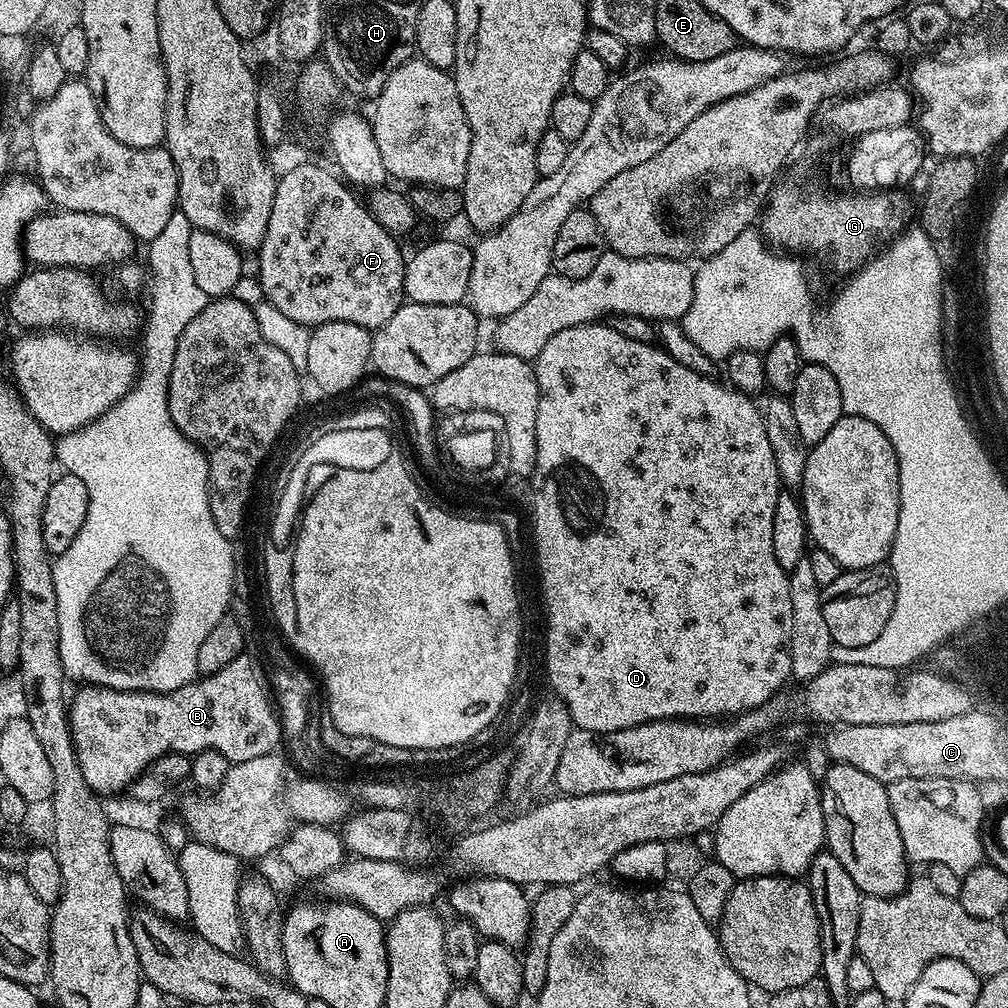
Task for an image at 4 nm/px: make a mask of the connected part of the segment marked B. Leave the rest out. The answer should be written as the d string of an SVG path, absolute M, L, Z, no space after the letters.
M245 654L234 658L230 662L226 662L226 666L222 666L222 670L201 675L195 682L182 686L173 692L166 693L123 692L122 690L114 690L113 688L99 688L97 684L77 687L80 689L77 690L76 697L70 700L70 703L67 705L68 727L72 731L72 745L76 749L77 765L82 772L82 778L86 780L86 786L101 798L115 797L129 787L134 778L134 773L139 774L143 772L153 760L157 760L160 756L167 756L169 752L195 754L207 748L213 748L219 754L224 754L231 765L250 762L250 758L262 758L263 756L275 753L277 751L276 743L279 745L282 740L280 718L278 709L274 703L274 696L270 691L269 673L266 671L265 665L261 664L251 654Z

